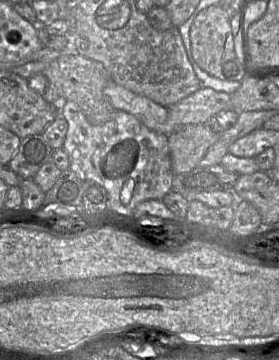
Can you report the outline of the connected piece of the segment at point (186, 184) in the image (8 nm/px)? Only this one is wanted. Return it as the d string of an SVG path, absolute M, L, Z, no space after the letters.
M221 164L196 167L192 171L174 176L172 190L183 195L231 189L239 175L226 170Z

